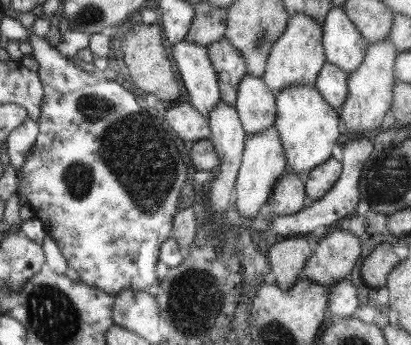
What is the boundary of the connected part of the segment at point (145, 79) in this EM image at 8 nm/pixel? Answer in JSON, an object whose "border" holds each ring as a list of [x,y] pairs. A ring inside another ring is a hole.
{"border":[[[156,23],[136,25],[124,35],[120,51],[132,83],[138,87],[140,94],[150,93],[160,101],[172,101],[180,97],[180,89],[184,89],[184,85],[180,85],[180,73],[176,69],[172,48],[164,34],[161,26]]]}

